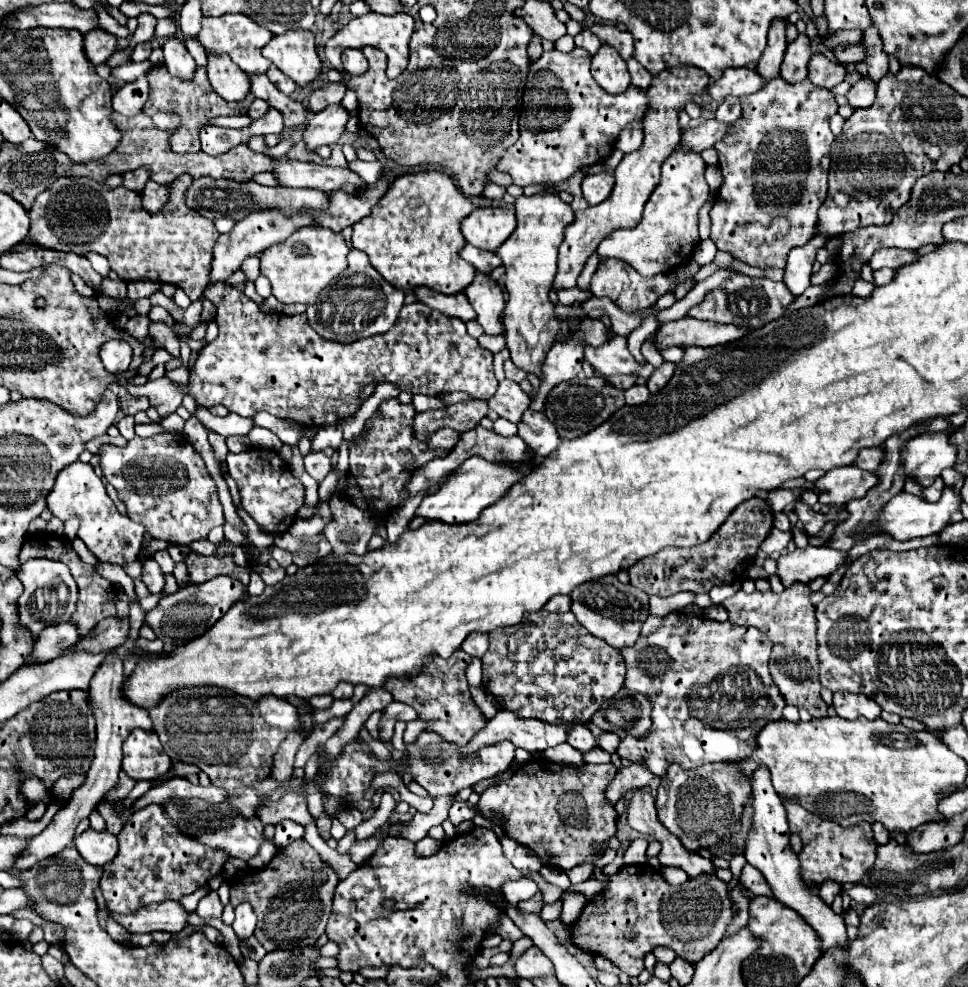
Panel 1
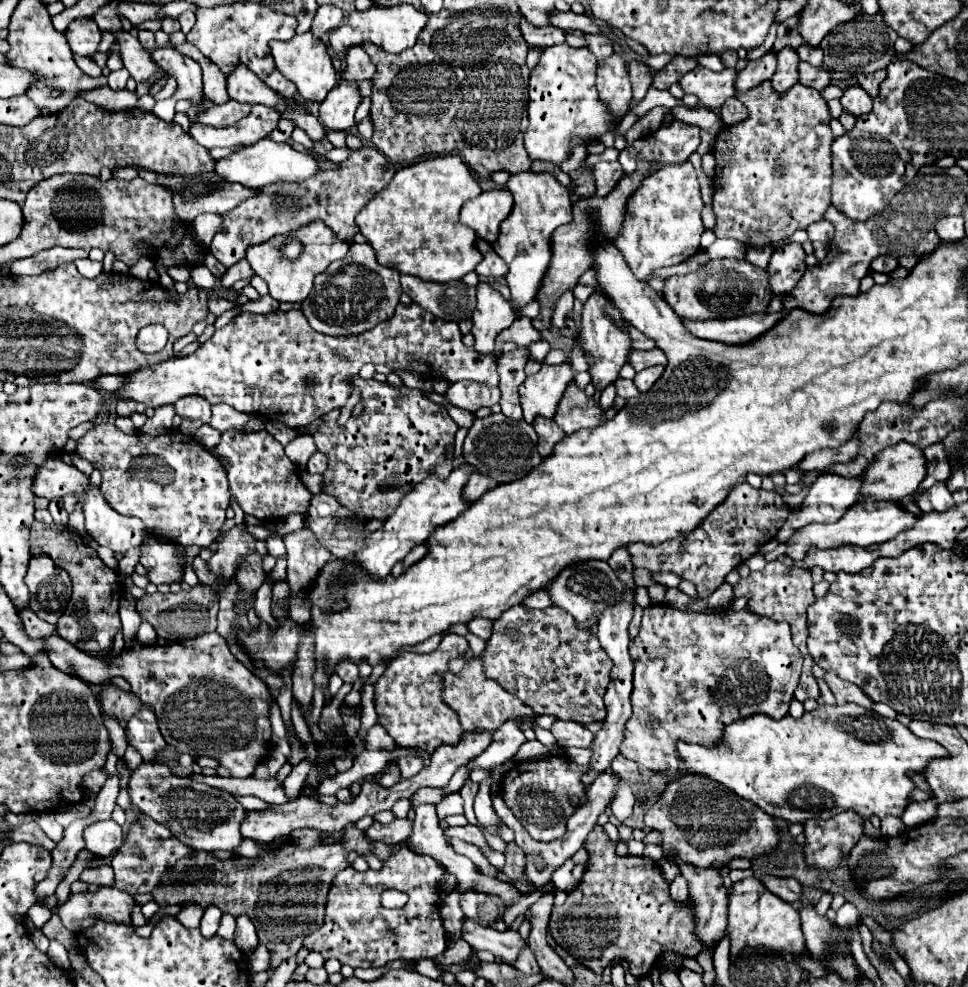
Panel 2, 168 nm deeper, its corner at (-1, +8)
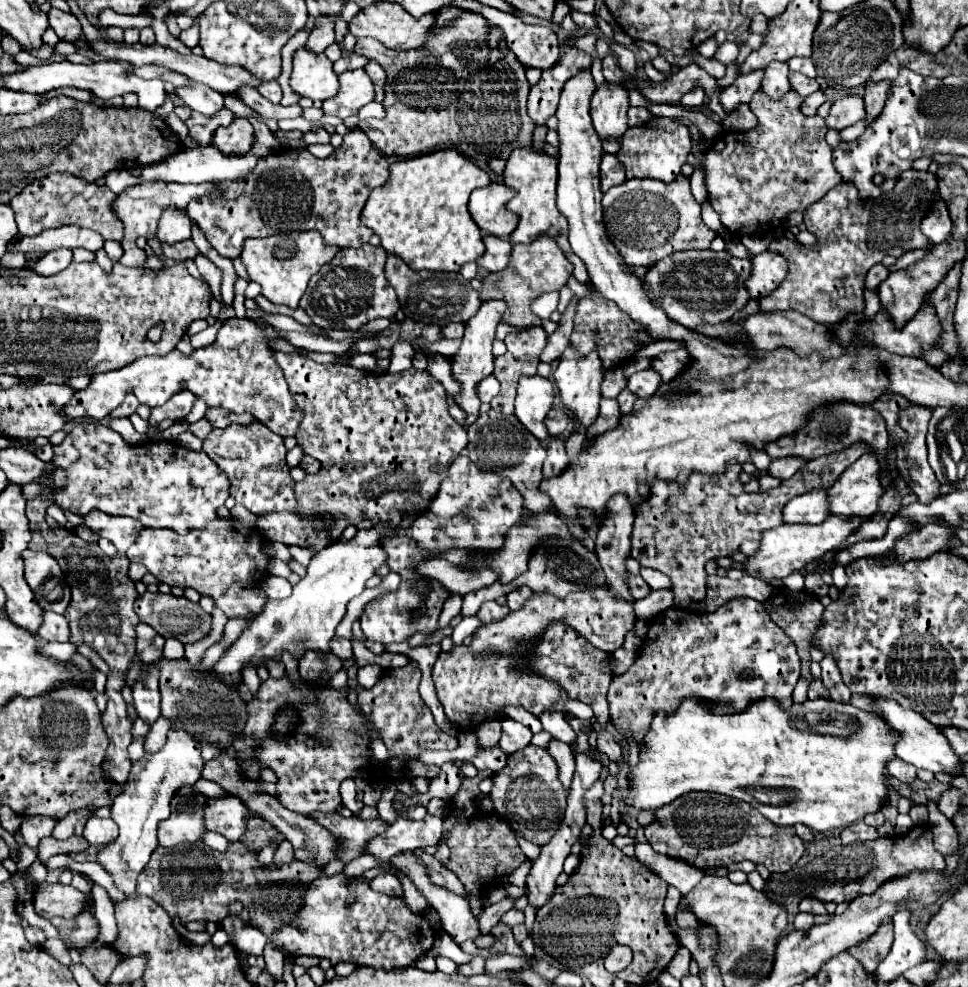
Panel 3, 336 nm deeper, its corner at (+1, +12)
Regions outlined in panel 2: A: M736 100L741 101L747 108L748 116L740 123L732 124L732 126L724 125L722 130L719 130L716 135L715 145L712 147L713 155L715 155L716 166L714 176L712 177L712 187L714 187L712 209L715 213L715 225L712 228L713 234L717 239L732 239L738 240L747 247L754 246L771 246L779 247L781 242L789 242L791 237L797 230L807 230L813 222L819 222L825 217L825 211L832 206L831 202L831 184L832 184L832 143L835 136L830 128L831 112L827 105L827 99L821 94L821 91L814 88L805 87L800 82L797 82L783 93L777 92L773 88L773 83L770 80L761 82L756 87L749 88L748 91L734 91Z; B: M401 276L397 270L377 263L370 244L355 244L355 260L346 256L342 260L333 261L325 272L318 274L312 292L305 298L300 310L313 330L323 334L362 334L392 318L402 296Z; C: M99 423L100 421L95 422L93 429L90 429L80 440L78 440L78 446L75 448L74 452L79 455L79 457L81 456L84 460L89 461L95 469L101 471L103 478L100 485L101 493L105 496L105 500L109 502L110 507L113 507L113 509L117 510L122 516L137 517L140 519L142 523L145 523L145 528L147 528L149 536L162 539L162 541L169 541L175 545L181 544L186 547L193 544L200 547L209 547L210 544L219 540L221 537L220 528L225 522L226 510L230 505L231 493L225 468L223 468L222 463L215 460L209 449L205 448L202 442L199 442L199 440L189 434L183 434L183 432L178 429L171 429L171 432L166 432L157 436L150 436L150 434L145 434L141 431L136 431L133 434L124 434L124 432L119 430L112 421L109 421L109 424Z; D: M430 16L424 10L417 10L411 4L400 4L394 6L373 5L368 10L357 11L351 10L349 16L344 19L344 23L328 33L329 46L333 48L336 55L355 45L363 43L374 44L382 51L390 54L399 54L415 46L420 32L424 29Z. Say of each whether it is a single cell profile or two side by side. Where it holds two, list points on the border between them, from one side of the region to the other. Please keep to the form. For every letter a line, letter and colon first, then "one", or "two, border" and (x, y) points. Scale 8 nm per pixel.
A: one
B: one
C: one
D: one

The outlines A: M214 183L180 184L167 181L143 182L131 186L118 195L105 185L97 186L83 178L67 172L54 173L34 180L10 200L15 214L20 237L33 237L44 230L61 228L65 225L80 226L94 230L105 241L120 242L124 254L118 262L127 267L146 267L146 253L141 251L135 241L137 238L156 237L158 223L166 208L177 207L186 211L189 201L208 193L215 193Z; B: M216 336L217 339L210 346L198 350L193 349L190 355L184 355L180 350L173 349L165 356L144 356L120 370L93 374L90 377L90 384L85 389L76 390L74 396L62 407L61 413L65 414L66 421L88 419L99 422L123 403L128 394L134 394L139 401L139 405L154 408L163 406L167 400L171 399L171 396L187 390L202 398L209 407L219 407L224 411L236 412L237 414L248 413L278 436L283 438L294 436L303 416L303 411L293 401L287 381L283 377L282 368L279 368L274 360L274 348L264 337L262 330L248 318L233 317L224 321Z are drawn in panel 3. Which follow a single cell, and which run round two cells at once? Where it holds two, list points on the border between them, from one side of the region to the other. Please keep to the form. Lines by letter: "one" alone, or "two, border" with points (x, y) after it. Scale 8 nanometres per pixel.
A: two, border (116, 195), (111, 202), (111, 211), (123, 227), (120, 243)
B: one

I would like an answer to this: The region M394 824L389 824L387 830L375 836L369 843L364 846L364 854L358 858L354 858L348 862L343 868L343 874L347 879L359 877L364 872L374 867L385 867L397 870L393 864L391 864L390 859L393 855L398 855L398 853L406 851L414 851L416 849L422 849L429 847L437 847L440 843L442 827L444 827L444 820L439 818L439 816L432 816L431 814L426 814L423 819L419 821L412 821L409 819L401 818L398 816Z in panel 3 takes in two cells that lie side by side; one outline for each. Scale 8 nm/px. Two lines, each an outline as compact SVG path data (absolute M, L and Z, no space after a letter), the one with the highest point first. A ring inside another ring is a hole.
M426 814L419 821L412 821L398 816L394 824L375 836L364 846L364 853L373 856L379 862L387 862L393 855L429 847L440 843L444 820L439 816Z
M362 854L362 856L358 858L354 858L354 860L351 860L348 862L345 867L343 868L343 874L346 876L347 879L359 877L364 872L366 872L369 869L373 869L374 867L385 867L392 869L394 871L397 870L393 864L391 864L391 861L388 860L387 862L379 862L378 860L375 860L373 856L369 856L367 854Z

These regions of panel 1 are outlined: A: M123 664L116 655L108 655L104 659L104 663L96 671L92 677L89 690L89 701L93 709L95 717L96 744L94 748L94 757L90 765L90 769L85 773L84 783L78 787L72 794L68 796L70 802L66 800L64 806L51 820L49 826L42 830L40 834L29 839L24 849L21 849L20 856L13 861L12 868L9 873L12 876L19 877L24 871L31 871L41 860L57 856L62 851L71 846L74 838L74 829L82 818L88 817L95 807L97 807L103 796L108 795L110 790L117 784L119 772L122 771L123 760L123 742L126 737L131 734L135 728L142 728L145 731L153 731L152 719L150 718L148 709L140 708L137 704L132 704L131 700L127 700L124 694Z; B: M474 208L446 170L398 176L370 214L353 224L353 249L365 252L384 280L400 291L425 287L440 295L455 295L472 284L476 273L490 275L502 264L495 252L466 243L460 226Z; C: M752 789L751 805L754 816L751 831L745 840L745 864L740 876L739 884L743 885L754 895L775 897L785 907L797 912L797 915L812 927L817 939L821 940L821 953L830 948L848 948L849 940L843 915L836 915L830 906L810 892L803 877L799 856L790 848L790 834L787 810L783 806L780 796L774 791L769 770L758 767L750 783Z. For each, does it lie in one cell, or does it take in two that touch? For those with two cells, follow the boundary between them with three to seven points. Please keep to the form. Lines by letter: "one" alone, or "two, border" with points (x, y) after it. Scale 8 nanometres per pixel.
A: one
B: two, border (467, 243), (458, 253), (477, 272)
C: two, border (747, 864), (750, 863), (761, 873), (774, 896)

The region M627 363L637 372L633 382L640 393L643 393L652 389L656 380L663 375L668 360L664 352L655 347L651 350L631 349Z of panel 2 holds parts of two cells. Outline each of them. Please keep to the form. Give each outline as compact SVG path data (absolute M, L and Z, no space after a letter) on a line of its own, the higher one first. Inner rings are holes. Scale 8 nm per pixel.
M655 347L651 350L631 349L627 358L627 363L629 363L631 367L635 369L635 372L638 373L656 365L666 366L668 360L666 359L664 352Z
M656 365L646 368L646 370L638 372L637 375L635 375L633 382L635 386L637 386L637 389L640 390L640 393L648 392L649 389L652 389L656 380L663 375L664 370L664 365Z

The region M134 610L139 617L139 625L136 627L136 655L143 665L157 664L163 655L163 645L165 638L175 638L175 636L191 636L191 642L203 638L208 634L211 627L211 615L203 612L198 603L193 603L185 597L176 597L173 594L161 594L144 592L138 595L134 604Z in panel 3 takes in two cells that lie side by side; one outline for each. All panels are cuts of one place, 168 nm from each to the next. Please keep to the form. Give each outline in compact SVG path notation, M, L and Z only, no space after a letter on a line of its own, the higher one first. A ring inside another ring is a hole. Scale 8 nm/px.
M144 592L138 595L134 610L140 623L148 624L163 638L191 636L191 642L203 638L211 627L211 615L203 612L198 603L173 594Z
M145 623L136 627L136 655L143 665L157 664L163 655L165 638Z

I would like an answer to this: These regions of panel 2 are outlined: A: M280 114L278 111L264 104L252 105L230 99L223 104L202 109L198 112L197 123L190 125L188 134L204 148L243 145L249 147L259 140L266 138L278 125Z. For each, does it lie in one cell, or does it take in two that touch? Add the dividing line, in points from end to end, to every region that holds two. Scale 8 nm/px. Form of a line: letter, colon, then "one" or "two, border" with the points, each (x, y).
A: two, border (253, 105), (246, 115), (231, 125), (213, 126), (197, 122)

